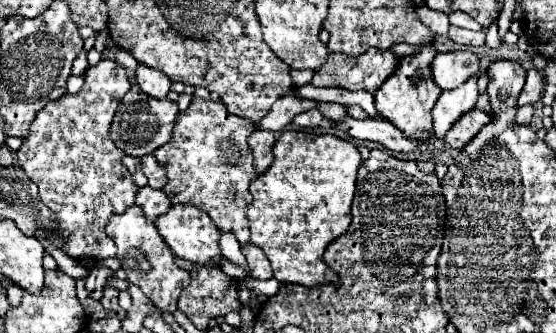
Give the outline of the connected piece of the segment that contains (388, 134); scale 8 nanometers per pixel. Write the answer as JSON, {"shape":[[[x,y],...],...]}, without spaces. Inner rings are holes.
{"shape":[[[346,117],[342,123],[336,123],[336,127],[346,131],[350,137],[376,141],[386,149],[398,151],[398,153],[412,153],[424,145],[424,143],[416,143],[416,139],[408,139],[406,135],[402,135],[400,129],[396,129],[396,125],[388,123],[386,119],[358,121],[358,119]]]}

